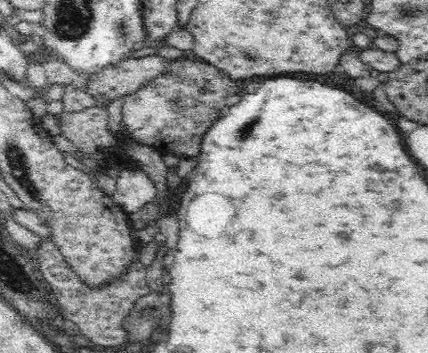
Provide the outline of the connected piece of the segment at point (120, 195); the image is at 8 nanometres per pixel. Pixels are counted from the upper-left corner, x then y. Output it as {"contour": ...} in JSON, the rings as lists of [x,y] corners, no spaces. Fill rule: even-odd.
{"contour":[[[122,169],[115,178],[117,192],[113,201],[128,214],[137,212],[157,196],[154,180],[141,169]]]}

